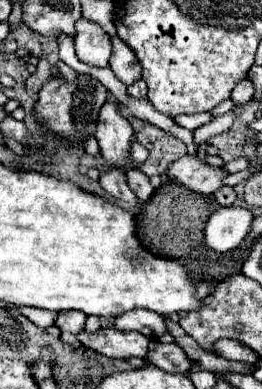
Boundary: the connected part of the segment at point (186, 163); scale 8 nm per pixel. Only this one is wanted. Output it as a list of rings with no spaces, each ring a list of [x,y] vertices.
[[[185,155],[169,165],[171,179],[201,195],[213,195],[217,189],[221,189],[225,185],[227,175],[229,173],[223,167],[203,163],[199,155]]]

